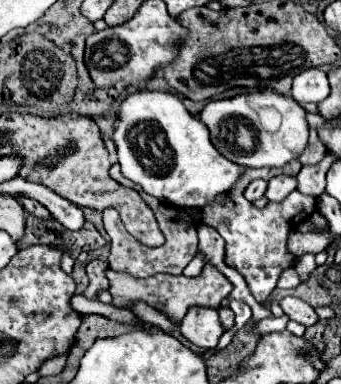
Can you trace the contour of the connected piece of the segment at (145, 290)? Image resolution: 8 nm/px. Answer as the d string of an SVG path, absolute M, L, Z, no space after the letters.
M211 264L203 266L203 272L197 278L187 278L187 276L169 276L169 274L157 274L149 278L133 278L129 274L119 274L113 270L107 270L109 278L109 292L115 298L115 306L123 308L129 304L129 300L145 300L149 306L157 308L159 312L167 314L171 320L181 322L189 306L209 306L209 308L219 308L225 298L229 298L233 284Z

